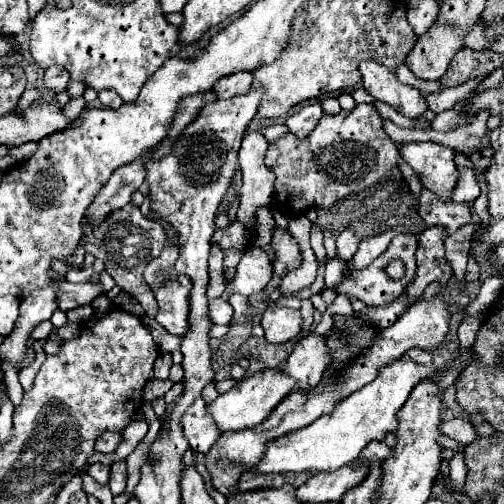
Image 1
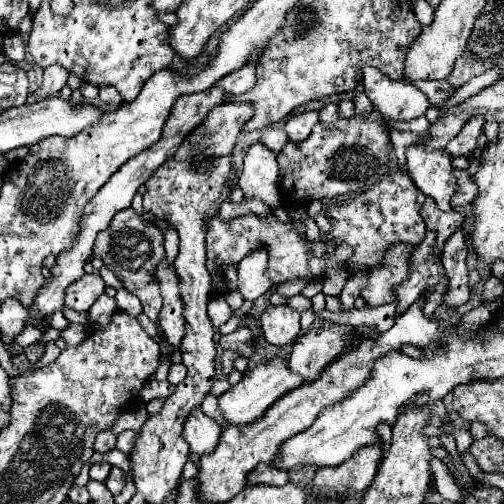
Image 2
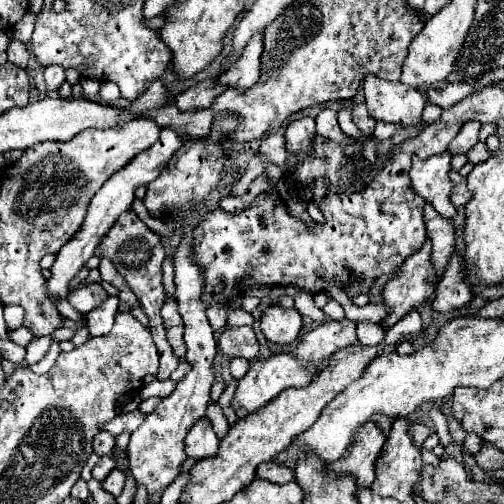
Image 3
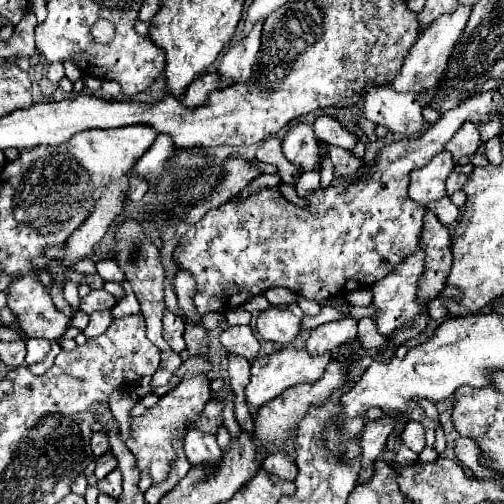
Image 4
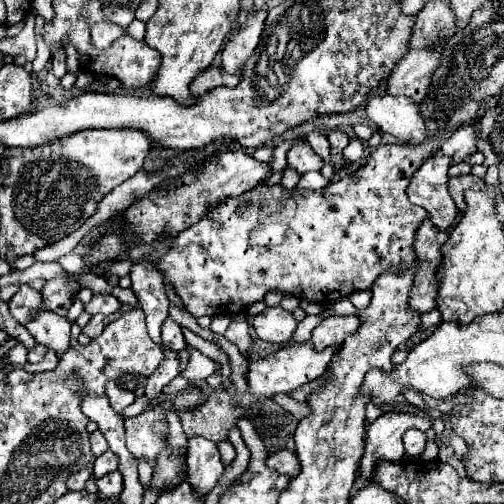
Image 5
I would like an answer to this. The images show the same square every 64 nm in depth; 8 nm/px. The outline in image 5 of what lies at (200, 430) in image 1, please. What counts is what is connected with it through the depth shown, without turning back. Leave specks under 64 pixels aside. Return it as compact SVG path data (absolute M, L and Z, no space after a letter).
M190 438L188 448L188 482L200 492L200 496L206 496L224 472L218 448L206 438Z

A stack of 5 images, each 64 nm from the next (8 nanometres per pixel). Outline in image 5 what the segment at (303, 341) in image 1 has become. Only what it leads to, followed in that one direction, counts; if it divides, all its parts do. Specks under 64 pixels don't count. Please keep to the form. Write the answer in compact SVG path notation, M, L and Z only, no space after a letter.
M330 316L322 320L312 332L312 342L316 350L324 350L326 346L340 346L348 334L354 334L360 326L358 316Z

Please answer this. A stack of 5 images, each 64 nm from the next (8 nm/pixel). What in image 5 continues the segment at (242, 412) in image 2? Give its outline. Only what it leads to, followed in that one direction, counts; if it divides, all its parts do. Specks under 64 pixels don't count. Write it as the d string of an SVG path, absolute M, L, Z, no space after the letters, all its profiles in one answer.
M312 340L302 342L302 344L288 344L284 348L280 348L276 354L270 354L262 360L252 360L248 366L248 390L254 396L274 396L280 392L294 392L296 388L320 378L324 374L324 370L328 368L332 356L336 354L336 348L326 348L324 352L316 352L316 348L312 348Z

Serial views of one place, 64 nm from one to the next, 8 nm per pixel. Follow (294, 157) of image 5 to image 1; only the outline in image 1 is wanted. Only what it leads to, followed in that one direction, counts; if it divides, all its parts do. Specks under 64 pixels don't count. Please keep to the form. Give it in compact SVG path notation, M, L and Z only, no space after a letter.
M316 104L316 108L302 108L300 112L292 114L286 120L286 126L294 136L304 138L308 136L308 132L312 132L312 128L318 124L320 118L322 118L322 108Z

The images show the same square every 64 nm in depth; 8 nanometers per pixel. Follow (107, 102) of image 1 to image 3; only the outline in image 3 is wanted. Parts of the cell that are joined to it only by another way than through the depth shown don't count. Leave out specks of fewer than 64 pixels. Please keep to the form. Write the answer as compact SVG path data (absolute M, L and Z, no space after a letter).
M102 82L100 96L102 96L108 104L116 104L118 98L120 98L120 90L118 90L116 84L112 84L112 82Z

